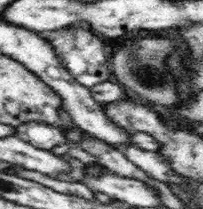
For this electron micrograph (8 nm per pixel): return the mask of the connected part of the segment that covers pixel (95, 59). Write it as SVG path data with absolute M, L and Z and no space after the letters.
M64 27L43 36L79 84L92 87L112 80L109 57L105 56L104 44L98 34L79 27Z

